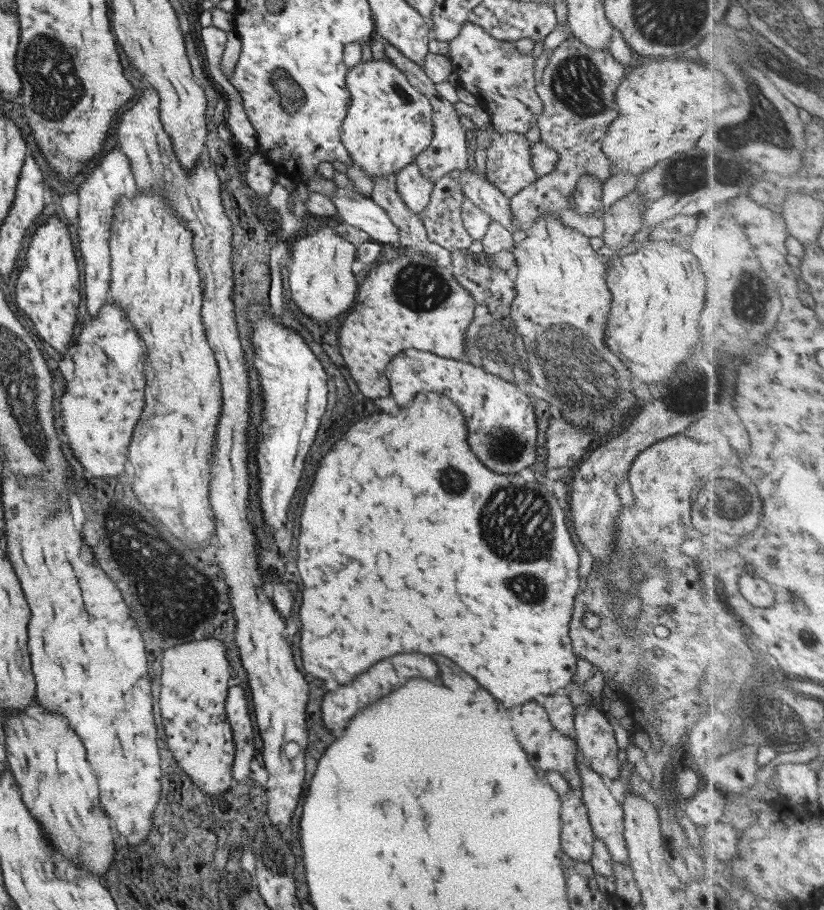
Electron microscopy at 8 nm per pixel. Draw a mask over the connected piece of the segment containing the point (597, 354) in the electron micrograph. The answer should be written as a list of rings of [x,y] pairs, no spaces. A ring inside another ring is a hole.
[[[552,212],[536,218],[525,227],[523,236],[516,240],[512,250],[518,272],[515,281],[517,293],[511,304],[511,317],[528,350],[528,372],[532,374],[532,387],[540,386],[540,390],[558,394],[564,406],[559,421],[568,421],[588,429],[593,445],[597,445],[619,433],[627,420],[631,419],[641,399],[636,398],[632,392],[632,374],[628,372],[628,367],[609,350],[605,339],[611,303],[611,292],[606,284],[607,267],[602,257],[590,247],[588,239],[575,228],[565,225],[560,221],[560,215]]]

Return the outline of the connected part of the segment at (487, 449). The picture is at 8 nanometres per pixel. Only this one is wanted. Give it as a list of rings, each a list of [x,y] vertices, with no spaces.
[[[404,350],[392,358],[385,375],[388,377],[391,395],[398,404],[406,404],[406,398],[414,398],[419,392],[437,392],[447,396],[463,412],[467,422],[467,438],[476,458],[490,470],[498,474],[517,474],[528,468],[536,460],[536,416],[530,397],[516,387],[516,384],[504,382],[500,377],[462,360],[447,359],[423,350]]]

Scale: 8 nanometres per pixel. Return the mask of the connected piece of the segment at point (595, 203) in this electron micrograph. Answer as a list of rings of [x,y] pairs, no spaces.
[[[583,174],[576,185],[573,197],[576,203],[575,212],[582,217],[592,217],[603,208],[602,205],[603,182],[594,175]]]

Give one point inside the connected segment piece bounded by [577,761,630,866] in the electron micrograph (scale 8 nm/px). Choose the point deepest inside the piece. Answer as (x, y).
(605, 814)

